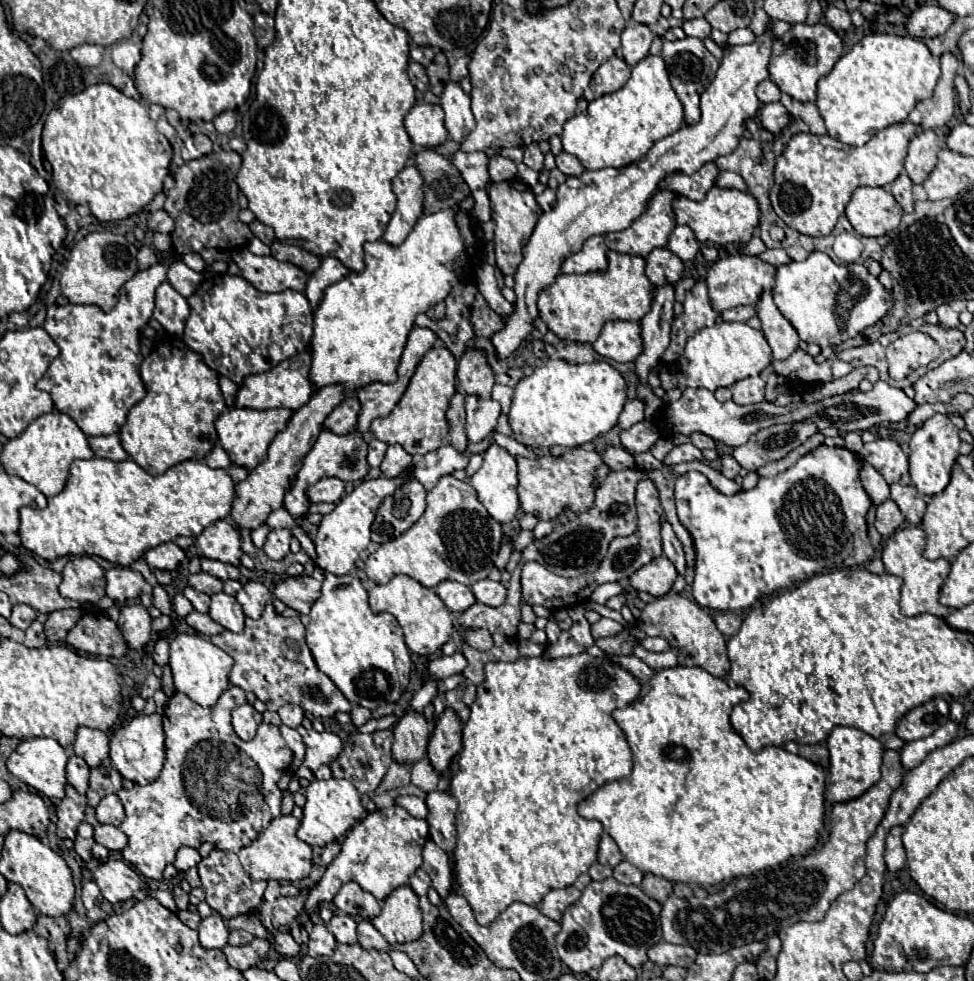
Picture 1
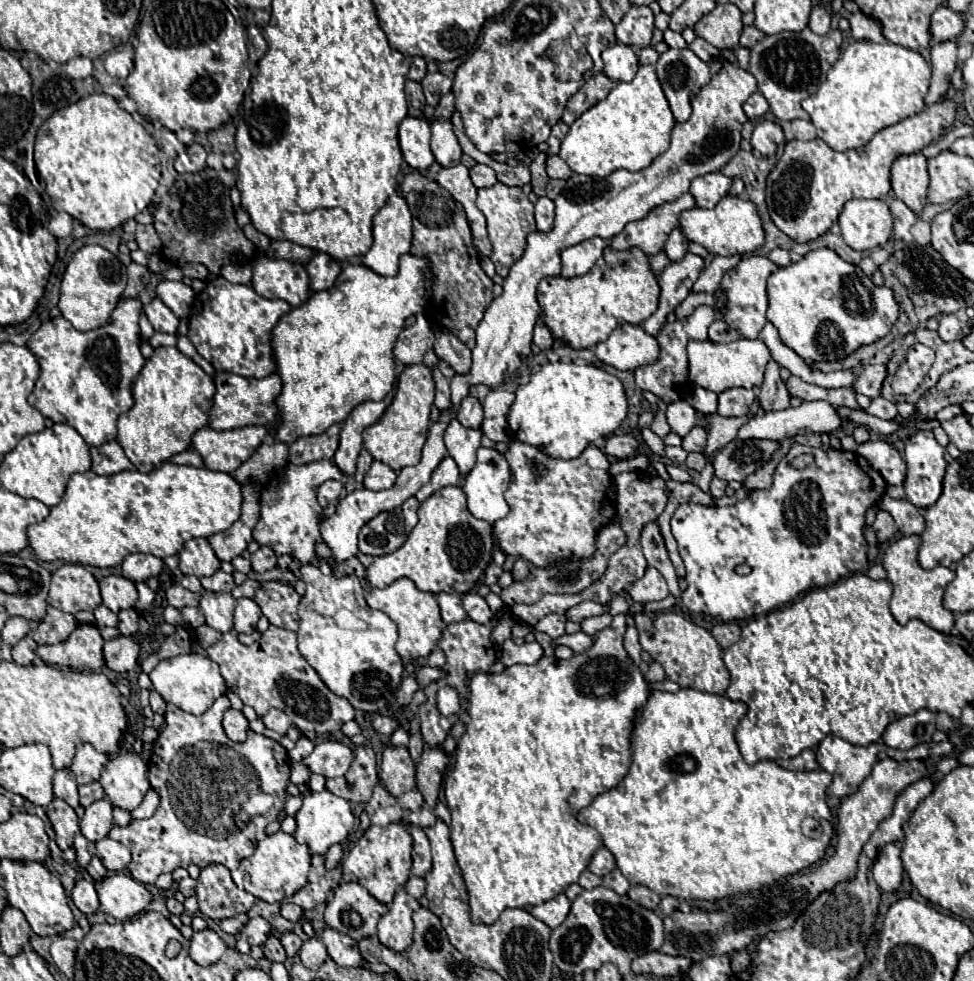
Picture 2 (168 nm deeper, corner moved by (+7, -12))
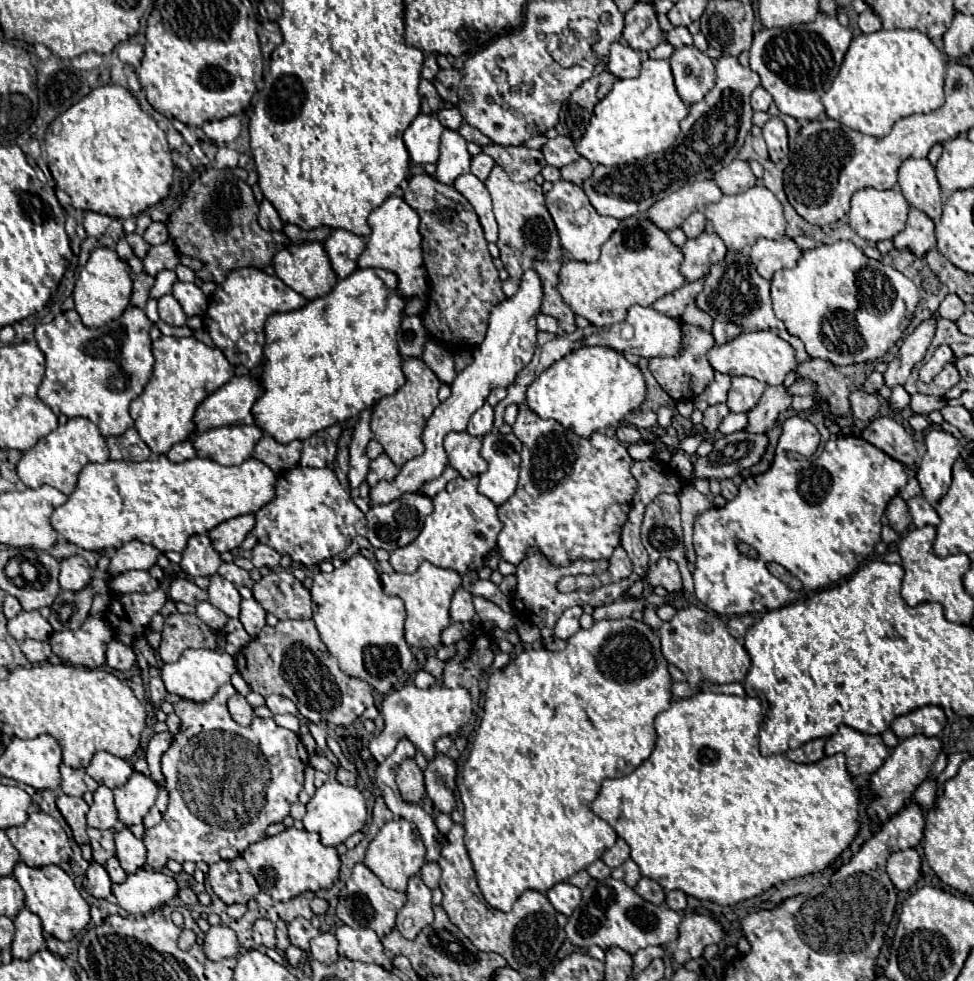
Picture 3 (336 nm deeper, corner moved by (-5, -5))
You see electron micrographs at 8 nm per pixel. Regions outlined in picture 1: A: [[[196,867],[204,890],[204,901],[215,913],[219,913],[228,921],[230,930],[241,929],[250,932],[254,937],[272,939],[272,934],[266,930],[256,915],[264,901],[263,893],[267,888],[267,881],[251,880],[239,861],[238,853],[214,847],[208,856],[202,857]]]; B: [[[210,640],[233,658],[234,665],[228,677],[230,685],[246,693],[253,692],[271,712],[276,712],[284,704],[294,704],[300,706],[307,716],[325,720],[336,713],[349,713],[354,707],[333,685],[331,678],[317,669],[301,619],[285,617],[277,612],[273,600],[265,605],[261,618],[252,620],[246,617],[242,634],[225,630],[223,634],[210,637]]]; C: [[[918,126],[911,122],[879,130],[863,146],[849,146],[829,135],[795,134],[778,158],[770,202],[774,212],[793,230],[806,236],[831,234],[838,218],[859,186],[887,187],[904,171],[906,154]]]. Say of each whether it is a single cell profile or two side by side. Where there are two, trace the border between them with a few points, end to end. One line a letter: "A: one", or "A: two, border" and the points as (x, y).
A: two, border (255, 913), (243, 913), (227, 920)
B: one
C: one

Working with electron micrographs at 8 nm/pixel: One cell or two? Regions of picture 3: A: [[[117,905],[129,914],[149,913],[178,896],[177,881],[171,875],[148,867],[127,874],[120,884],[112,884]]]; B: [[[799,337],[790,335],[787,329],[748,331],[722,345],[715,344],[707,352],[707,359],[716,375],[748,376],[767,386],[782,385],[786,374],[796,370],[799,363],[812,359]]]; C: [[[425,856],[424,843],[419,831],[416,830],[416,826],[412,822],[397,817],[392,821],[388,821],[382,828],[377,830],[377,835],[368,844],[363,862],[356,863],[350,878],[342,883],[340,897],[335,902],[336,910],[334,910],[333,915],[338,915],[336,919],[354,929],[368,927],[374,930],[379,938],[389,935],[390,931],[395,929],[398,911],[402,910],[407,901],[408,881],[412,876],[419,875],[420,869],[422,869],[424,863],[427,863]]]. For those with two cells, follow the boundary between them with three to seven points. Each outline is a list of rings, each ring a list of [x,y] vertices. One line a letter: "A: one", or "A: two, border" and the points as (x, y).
A: one
B: two, border (769, 330), (779, 335), (791, 345), (794, 351), (793, 355), (798, 363)
C: two, border (363, 862), (384, 885), (394, 890), (405, 892)

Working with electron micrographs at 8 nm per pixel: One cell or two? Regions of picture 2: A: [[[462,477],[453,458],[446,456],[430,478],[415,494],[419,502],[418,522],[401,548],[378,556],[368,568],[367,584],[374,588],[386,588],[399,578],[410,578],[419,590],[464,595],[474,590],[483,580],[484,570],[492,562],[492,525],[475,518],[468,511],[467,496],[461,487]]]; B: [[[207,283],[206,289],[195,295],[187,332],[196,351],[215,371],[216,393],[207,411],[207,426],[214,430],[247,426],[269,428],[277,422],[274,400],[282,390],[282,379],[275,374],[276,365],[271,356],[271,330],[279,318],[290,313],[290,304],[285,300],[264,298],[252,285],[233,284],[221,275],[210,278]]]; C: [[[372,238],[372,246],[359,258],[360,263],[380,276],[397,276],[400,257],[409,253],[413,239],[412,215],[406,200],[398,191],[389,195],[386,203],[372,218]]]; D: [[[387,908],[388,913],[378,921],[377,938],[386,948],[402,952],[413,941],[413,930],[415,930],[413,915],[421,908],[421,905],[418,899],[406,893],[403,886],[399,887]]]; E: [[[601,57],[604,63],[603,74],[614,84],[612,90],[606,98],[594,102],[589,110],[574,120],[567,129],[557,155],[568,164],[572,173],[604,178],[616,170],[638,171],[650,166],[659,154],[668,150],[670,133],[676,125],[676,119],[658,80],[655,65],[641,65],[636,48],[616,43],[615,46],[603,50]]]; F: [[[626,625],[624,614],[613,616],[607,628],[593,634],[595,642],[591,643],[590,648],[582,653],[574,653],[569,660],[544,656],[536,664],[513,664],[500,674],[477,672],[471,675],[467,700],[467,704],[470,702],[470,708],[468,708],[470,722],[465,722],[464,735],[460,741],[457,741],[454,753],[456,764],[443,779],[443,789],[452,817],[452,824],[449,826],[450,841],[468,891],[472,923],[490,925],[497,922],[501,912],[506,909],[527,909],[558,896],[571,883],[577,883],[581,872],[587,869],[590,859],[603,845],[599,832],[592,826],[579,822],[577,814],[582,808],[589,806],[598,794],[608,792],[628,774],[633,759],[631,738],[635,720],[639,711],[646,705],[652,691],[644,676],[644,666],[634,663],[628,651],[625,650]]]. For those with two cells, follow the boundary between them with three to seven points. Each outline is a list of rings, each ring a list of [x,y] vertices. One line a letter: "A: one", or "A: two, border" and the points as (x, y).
A: two, border (460, 484), (445, 485), (419, 503)
B: two, border (215, 371), (228, 371), (245, 377), (264, 377), (274, 373)
C: one
D: one
E: two, border (641, 65), (629, 81), (618, 81), (614, 84)
F: one

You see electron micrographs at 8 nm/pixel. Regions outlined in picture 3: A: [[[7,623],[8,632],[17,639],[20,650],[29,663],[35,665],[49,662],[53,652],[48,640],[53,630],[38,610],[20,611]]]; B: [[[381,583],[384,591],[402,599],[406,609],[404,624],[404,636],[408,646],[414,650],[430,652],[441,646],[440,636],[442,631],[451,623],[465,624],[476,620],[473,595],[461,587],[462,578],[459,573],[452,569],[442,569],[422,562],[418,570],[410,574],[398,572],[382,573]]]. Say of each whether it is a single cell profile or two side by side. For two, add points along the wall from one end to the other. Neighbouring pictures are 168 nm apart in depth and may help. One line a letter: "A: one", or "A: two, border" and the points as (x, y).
A: two, border (47, 641), (25, 638), (19, 642)
B: two, border (460, 587), (453, 593), (449, 604), (449, 617), (452, 622)

